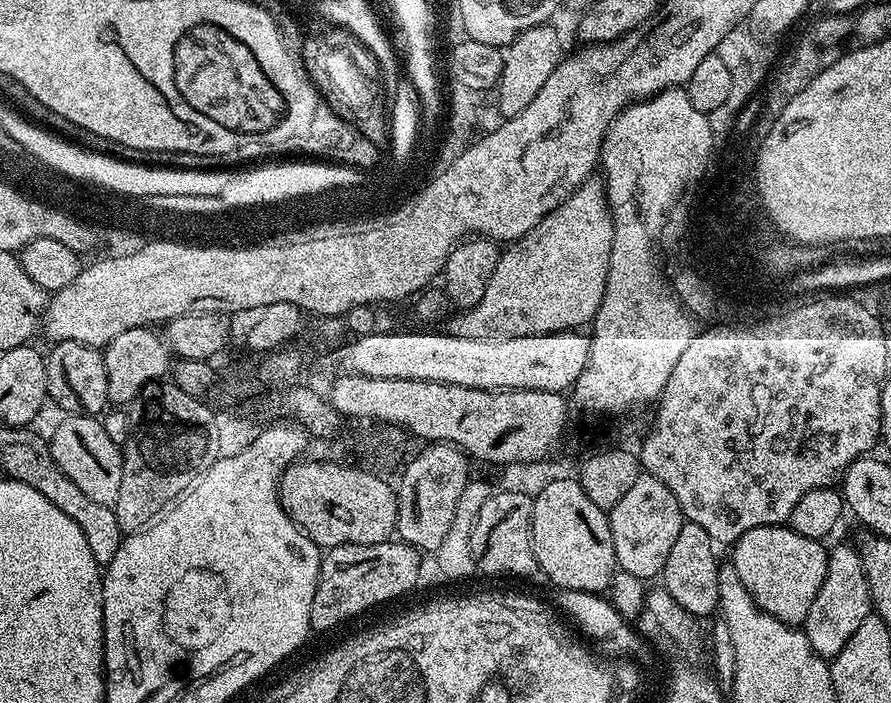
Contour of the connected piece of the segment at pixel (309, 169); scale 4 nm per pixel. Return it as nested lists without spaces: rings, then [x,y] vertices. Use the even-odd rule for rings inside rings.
[[[309,160],[310,162],[270,162],[268,166],[252,166],[250,170],[237,170],[236,168],[204,168],[200,176],[228,176],[228,184],[220,188],[218,192],[132,192],[130,197],[142,197],[143,195],[164,194],[202,194],[220,195],[224,198],[227,206],[240,207],[240,200],[258,200],[258,205],[287,203],[297,199],[314,198],[315,195],[323,195],[329,186],[336,184],[349,184],[360,182],[360,169],[352,165],[343,165],[339,162],[326,160]],[[262,166],[262,167],[260,167]],[[260,167],[260,168],[256,168]]]

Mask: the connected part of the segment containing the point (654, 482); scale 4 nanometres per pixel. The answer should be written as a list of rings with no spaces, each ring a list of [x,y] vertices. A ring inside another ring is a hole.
[[[642,474],[638,482],[634,482],[630,491],[619,500],[618,506],[608,513],[617,569],[634,574],[634,578],[645,582],[651,582],[655,576],[657,579],[663,573],[666,558],[678,539],[678,530],[682,530],[685,522],[678,498],[674,498],[674,494],[670,494],[670,490],[666,490],[658,478]]]

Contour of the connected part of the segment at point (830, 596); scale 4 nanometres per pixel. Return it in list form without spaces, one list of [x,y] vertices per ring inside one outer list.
[[[840,544],[828,553],[828,573],[810,606],[808,616],[802,625],[808,633],[810,646],[819,656],[834,658],[854,638],[854,630],[862,626],[873,615],[872,591],[864,573],[864,560],[859,551],[848,544]]]

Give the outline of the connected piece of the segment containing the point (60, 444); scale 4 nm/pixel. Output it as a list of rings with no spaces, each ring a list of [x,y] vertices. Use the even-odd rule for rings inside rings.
[[[68,414],[65,420],[53,430],[50,435],[54,462],[82,490],[94,498],[94,502],[102,502],[107,508],[115,506],[118,502],[118,490],[122,487],[122,462],[124,454],[121,445],[110,442],[103,423],[97,417],[87,414]]]

